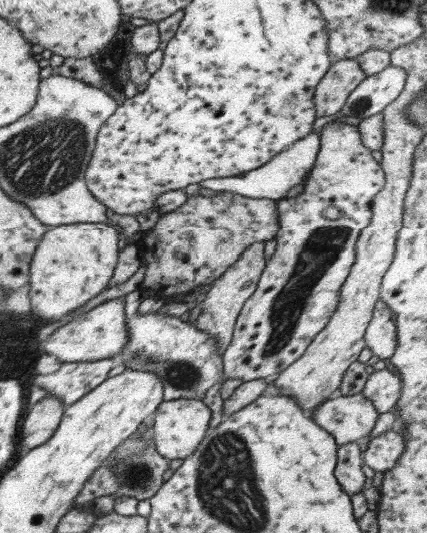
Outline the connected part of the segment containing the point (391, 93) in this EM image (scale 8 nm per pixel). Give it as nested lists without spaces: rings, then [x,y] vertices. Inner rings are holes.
[[[392,64],[378,74],[367,76],[349,94],[341,113],[364,119],[381,113],[403,91],[406,77],[403,68]]]

